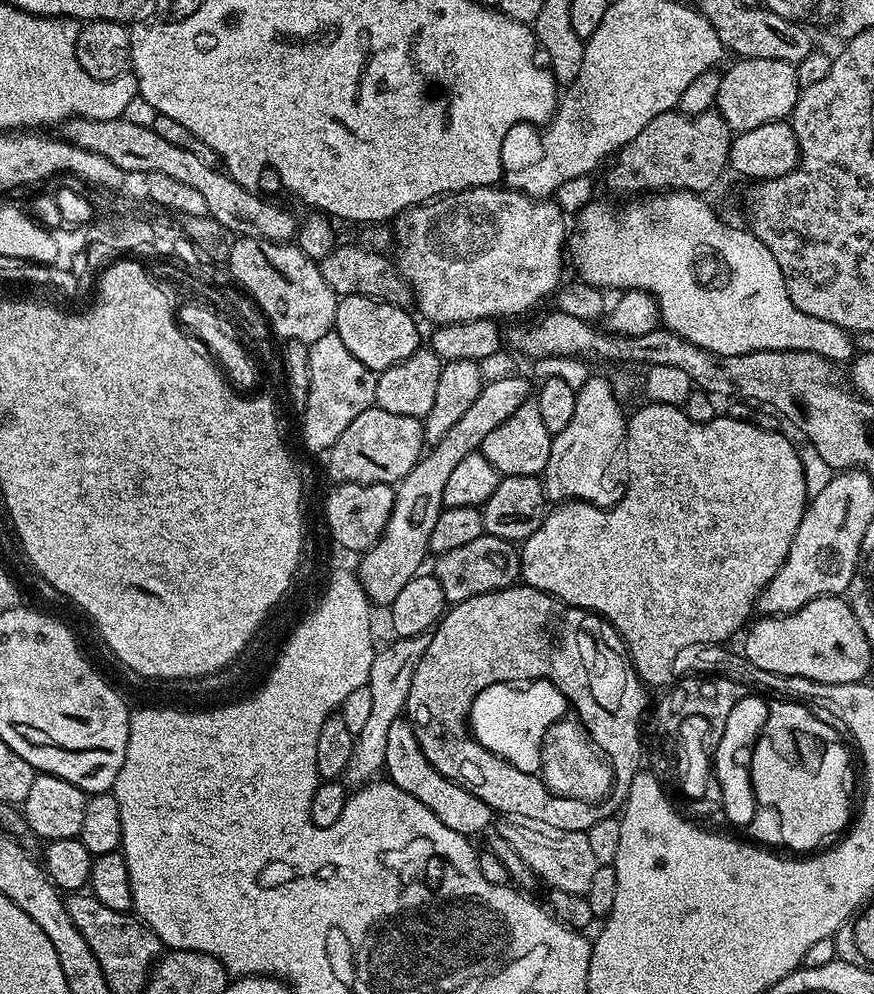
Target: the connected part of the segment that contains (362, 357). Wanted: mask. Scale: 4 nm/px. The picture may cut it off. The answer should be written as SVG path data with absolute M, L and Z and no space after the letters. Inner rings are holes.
M345 296L337 303L334 330L338 338L346 342L346 350L350 350L358 362L377 374L410 358L410 354L421 347L420 332L411 314L400 307L399 303L371 300L369 296Z

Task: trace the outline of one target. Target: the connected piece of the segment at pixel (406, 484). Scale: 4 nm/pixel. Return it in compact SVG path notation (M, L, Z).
M520 376L489 379L478 398L470 402L466 414L462 414L462 418L458 418L458 422L446 430L444 437L431 445L432 452L425 451L410 474L395 485L392 512L385 520L376 543L359 557L358 579L373 605L390 606L406 587L406 582L410 582L423 569L420 567L424 564L424 556L429 555L430 530L434 530L434 522L438 522L438 514L444 507L442 490L446 490L446 482L450 474L454 474L454 466L458 466L458 462L462 462L462 458L471 452L477 451L486 434L500 426L528 395L528 384Z

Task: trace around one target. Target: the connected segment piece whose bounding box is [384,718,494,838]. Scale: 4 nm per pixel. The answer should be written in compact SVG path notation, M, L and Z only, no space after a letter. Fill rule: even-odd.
M407 719L395 720L390 725L390 731L386 734L386 758L384 759L387 779L398 785L406 794L418 798L442 826L450 826L458 834L469 838L476 838L479 832L484 832L493 827L494 813L490 805L482 802L473 792L468 791L463 784L446 778L422 754L422 746L418 746L416 732Z

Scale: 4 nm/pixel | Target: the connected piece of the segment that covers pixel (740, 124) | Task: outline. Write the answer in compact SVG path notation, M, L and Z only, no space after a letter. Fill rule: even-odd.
M740 58L735 62L737 64L730 65L728 73L725 71L720 77L715 107L715 111L719 112L724 121L731 126L733 133L754 130L754 126L762 126L766 122L791 117L792 109L796 106L796 99L802 91L797 65L770 58L754 58L753 60Z

